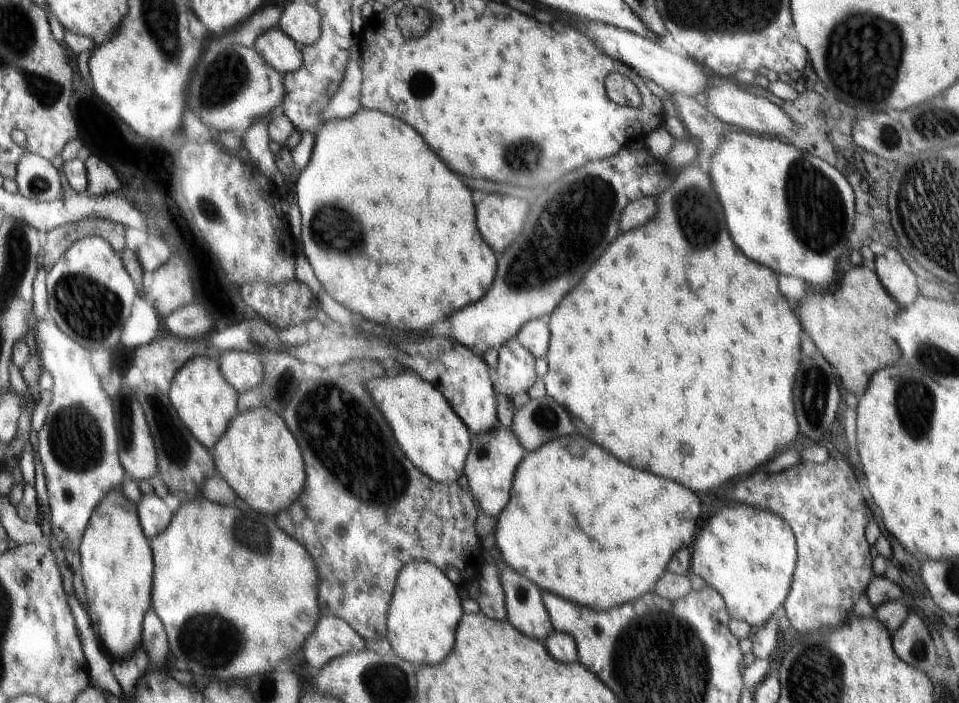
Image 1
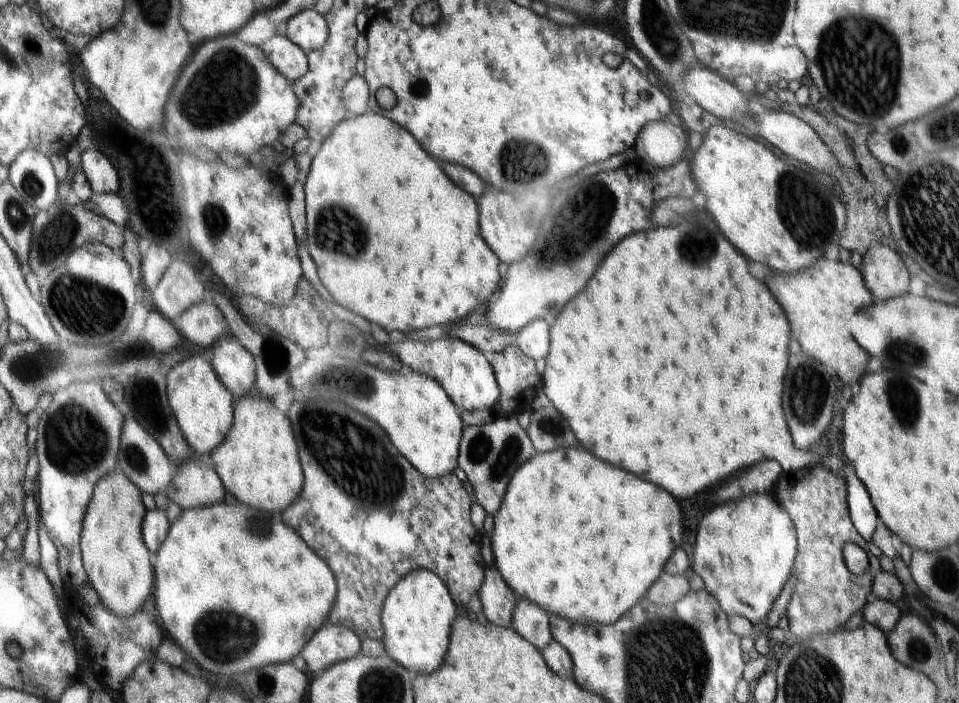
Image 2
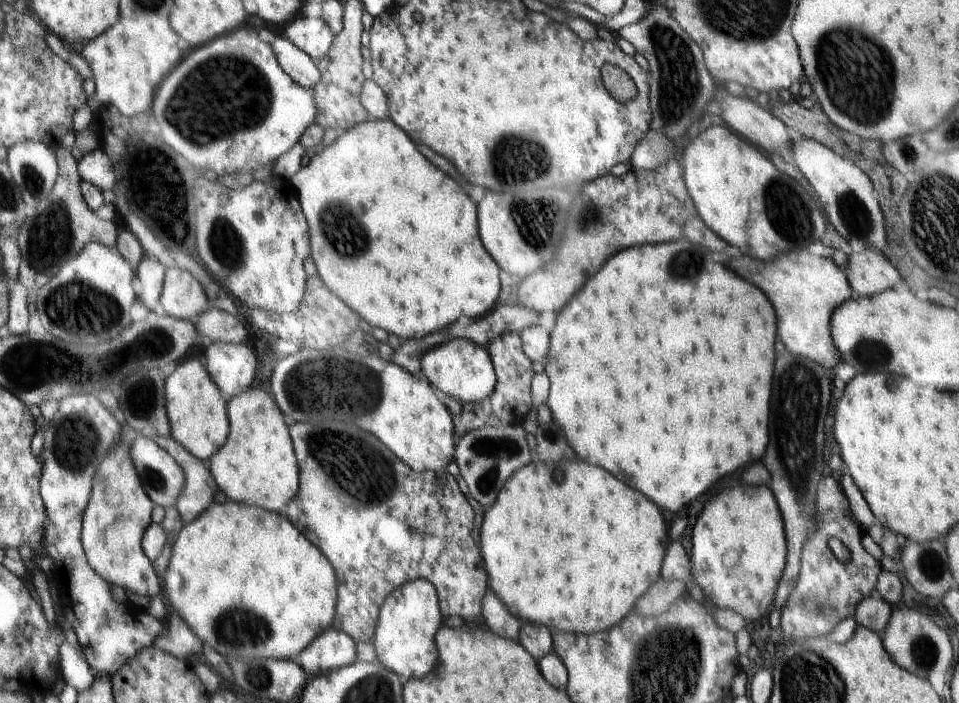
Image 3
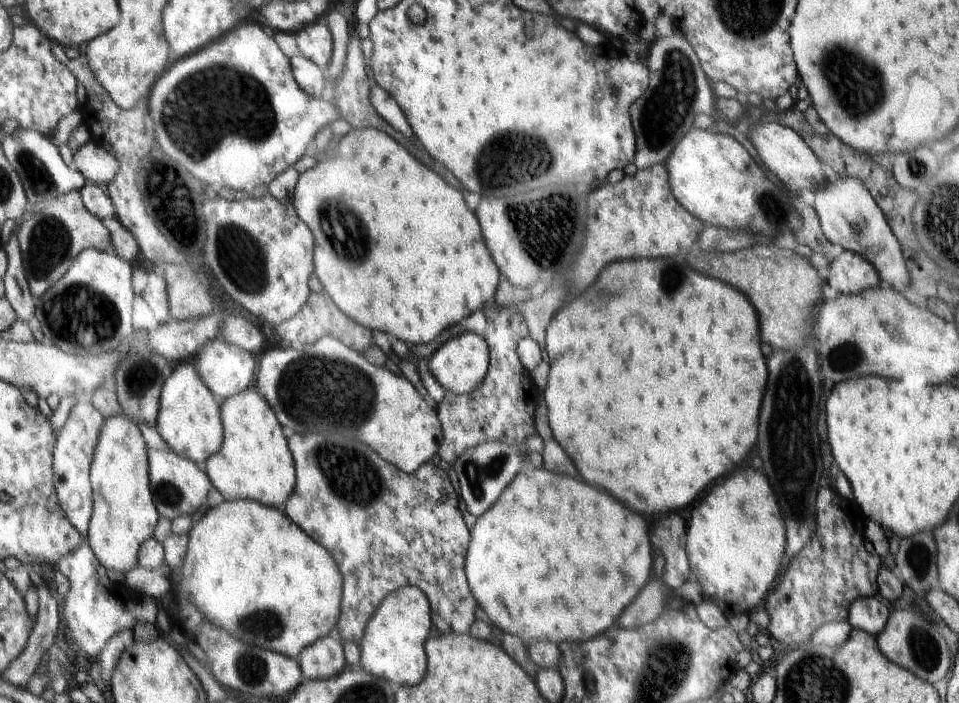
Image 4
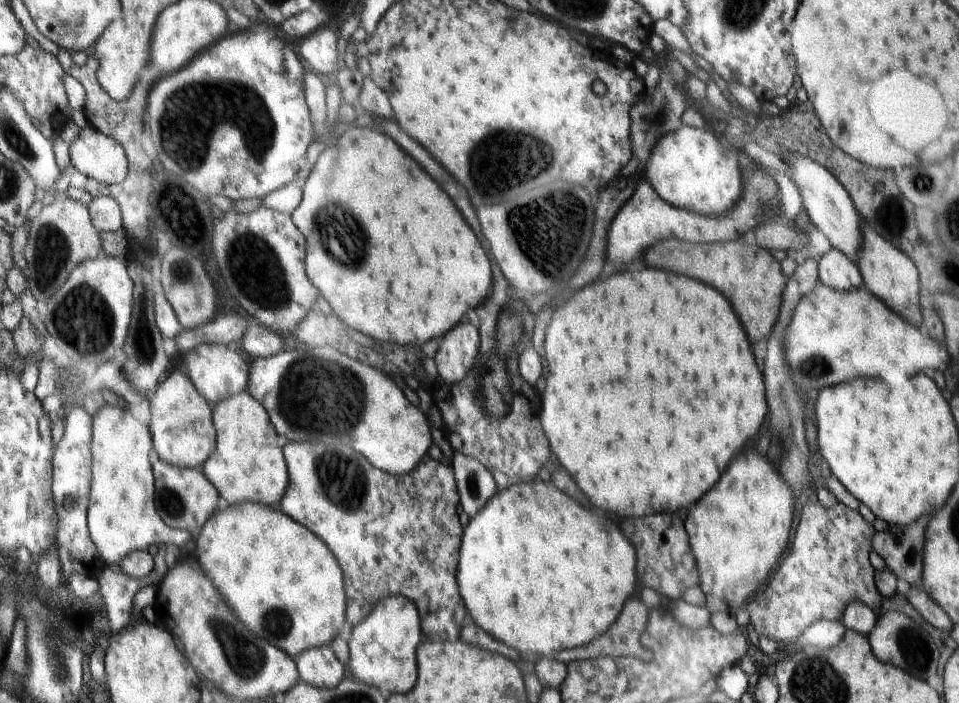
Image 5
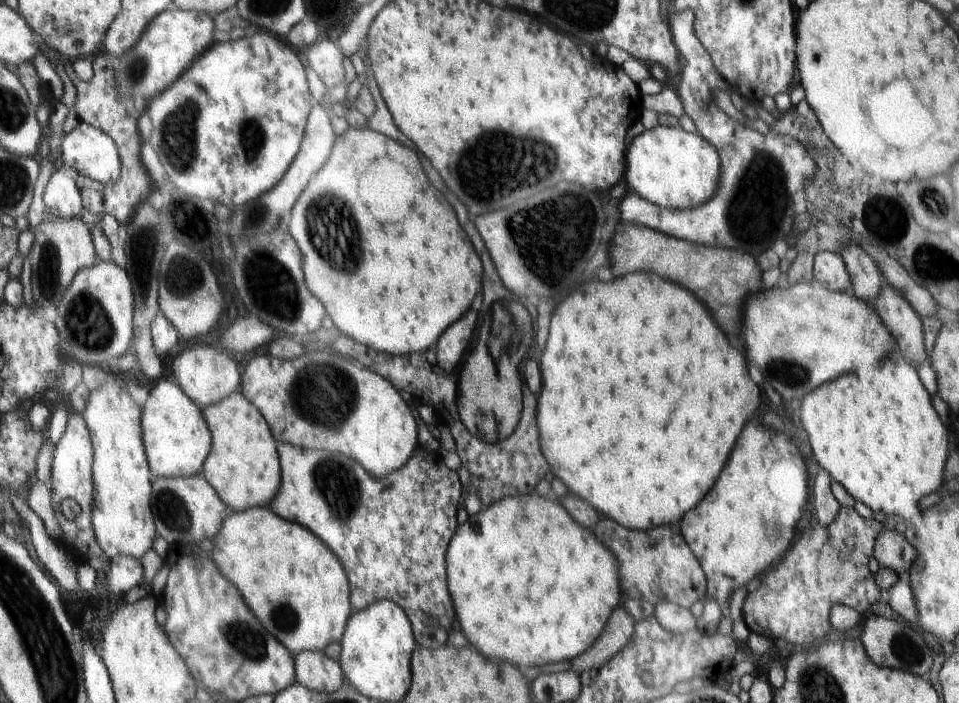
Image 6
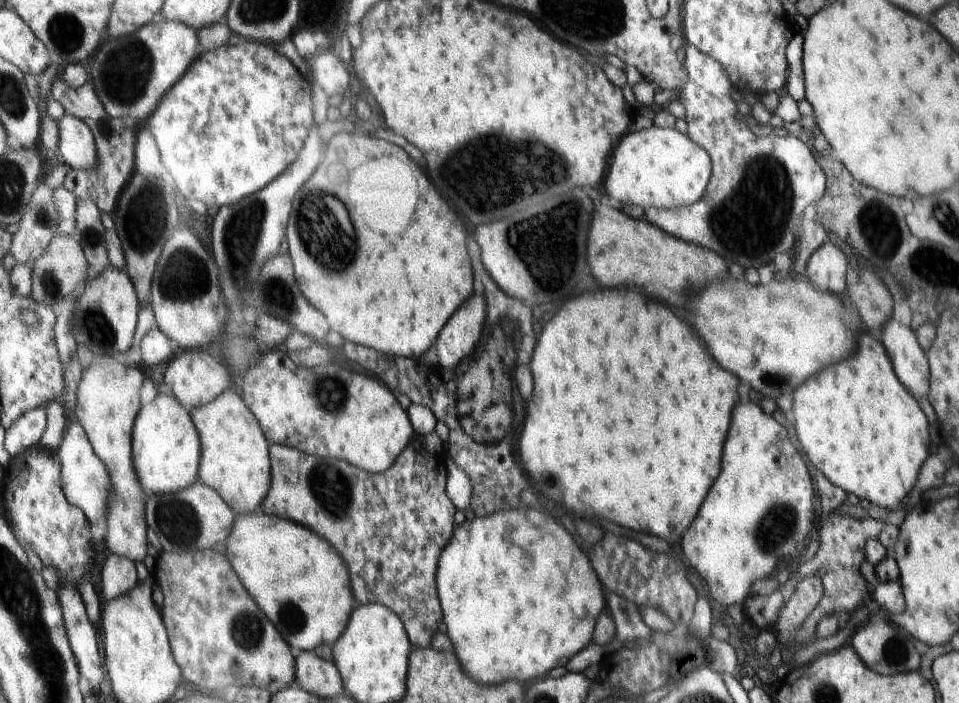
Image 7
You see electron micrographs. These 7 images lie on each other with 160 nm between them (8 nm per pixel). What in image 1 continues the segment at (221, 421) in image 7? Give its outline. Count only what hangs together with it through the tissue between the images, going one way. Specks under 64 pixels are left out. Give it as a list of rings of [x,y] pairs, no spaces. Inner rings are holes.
[[[266,407],[239,412],[226,438],[217,442],[212,456],[219,475],[250,509],[275,516],[300,498],[305,490],[305,464],[298,442],[286,428],[282,416]]]

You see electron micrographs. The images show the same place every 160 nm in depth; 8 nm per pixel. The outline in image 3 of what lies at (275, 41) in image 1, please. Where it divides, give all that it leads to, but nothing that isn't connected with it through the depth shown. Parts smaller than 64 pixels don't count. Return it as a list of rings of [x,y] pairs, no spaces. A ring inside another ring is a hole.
[[[276,37],[276,42],[271,44],[274,55],[282,70],[290,75],[301,87],[312,92],[313,88],[321,81],[321,71],[316,60],[310,58],[305,51],[294,46],[292,41]]]

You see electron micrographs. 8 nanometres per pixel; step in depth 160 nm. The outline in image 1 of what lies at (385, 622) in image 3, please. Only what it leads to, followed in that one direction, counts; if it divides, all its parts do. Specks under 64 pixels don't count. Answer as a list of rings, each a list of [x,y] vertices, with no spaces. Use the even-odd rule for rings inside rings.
[[[409,562],[402,578],[398,579],[398,590],[394,589],[394,606],[390,606],[390,638],[392,651],[406,662],[415,665],[442,662],[454,648],[454,632],[463,617],[462,604],[456,586],[433,563]]]

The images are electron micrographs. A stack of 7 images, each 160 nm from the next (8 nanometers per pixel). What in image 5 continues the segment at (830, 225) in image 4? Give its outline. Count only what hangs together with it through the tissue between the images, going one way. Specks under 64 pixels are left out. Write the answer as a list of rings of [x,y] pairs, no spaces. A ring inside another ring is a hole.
[[[864,220],[863,249],[859,251],[856,262],[863,276],[864,286],[872,294],[875,294],[887,307],[913,323],[914,326],[922,327],[921,309],[923,304],[920,302],[918,271],[913,260],[890,241],[883,239]]]

